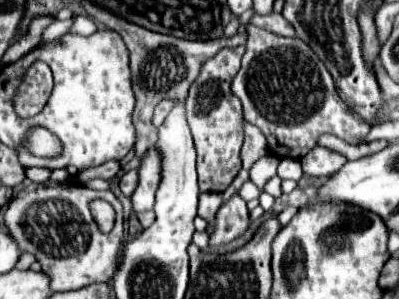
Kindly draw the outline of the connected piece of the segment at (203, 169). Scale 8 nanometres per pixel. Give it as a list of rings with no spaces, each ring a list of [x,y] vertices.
[[[245,46],[237,48],[221,48],[213,58],[209,58],[197,76],[197,80],[189,88],[187,118],[189,128],[197,148],[197,176],[199,176],[199,192],[219,192],[223,194],[237,172],[241,170],[239,150],[243,144],[243,112],[239,98],[231,92],[231,80],[241,68]]]

